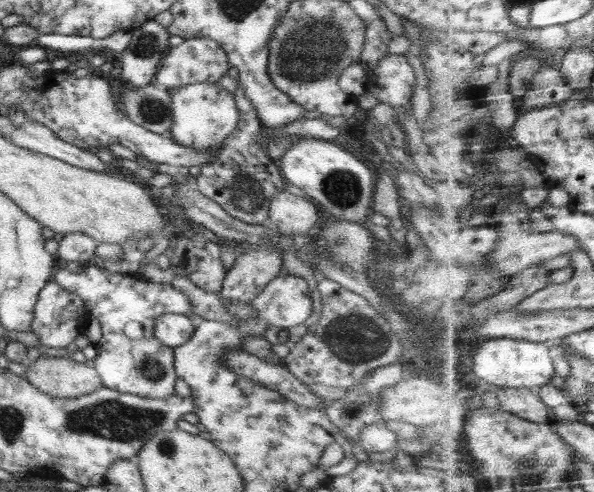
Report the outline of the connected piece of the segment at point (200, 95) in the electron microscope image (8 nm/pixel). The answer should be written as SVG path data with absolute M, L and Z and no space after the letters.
M195 83L167 89L171 96L172 126L169 136L175 142L195 150L211 150L217 155L239 122L239 110L233 94L217 84Z

